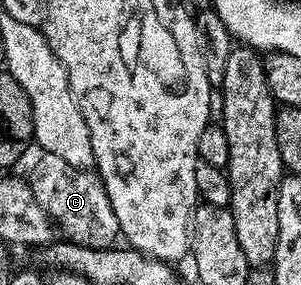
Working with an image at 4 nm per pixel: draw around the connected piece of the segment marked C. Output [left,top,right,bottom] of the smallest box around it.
[28,154,119,247]

